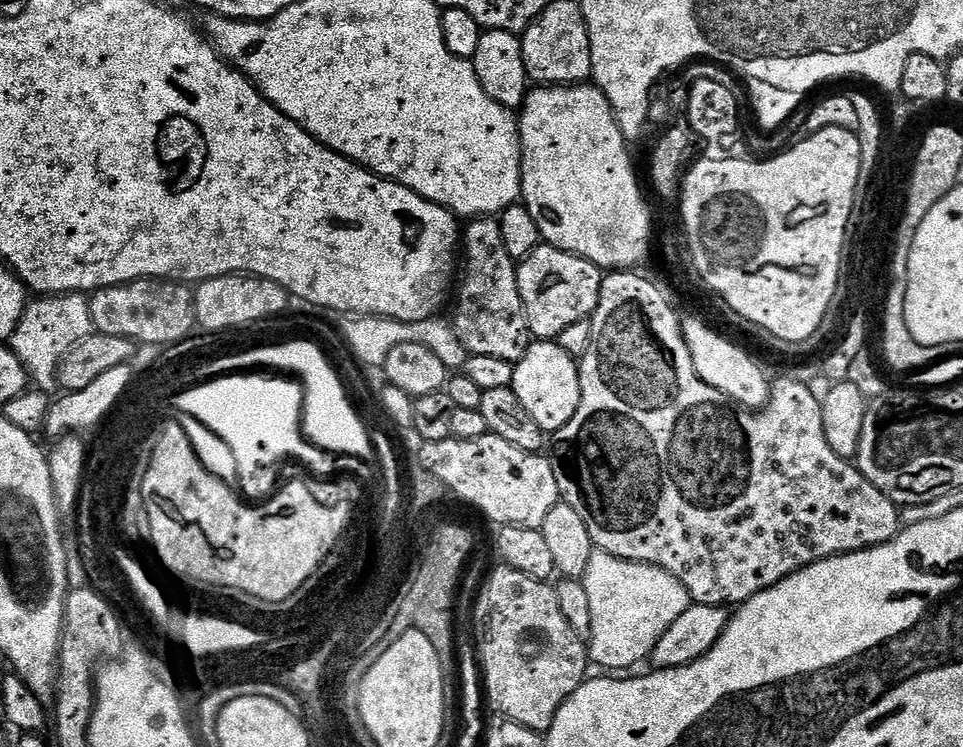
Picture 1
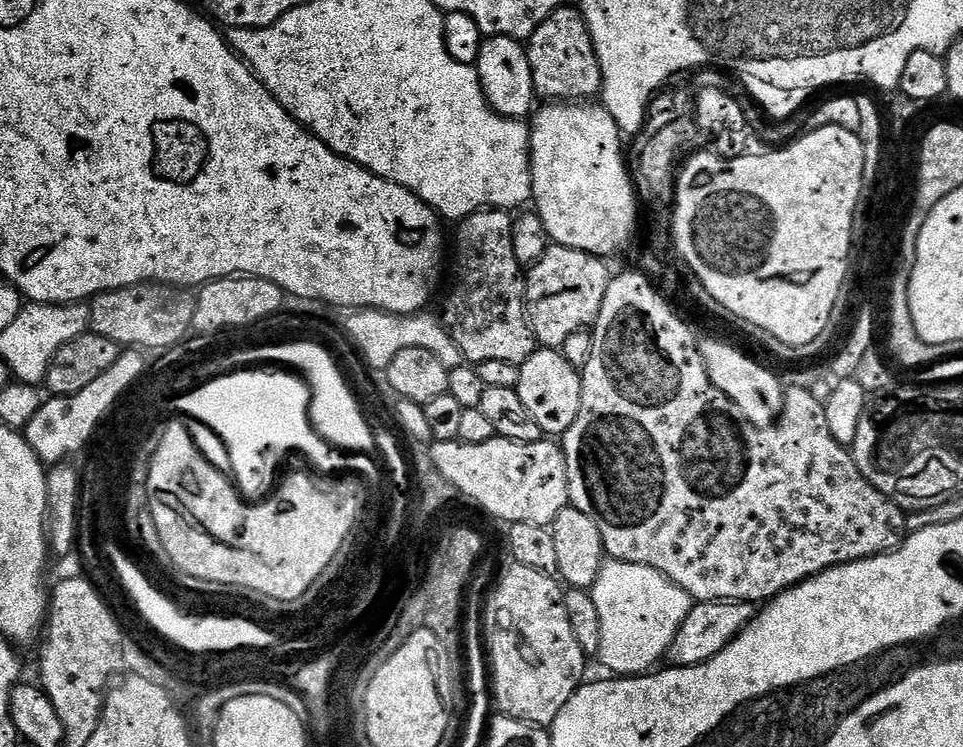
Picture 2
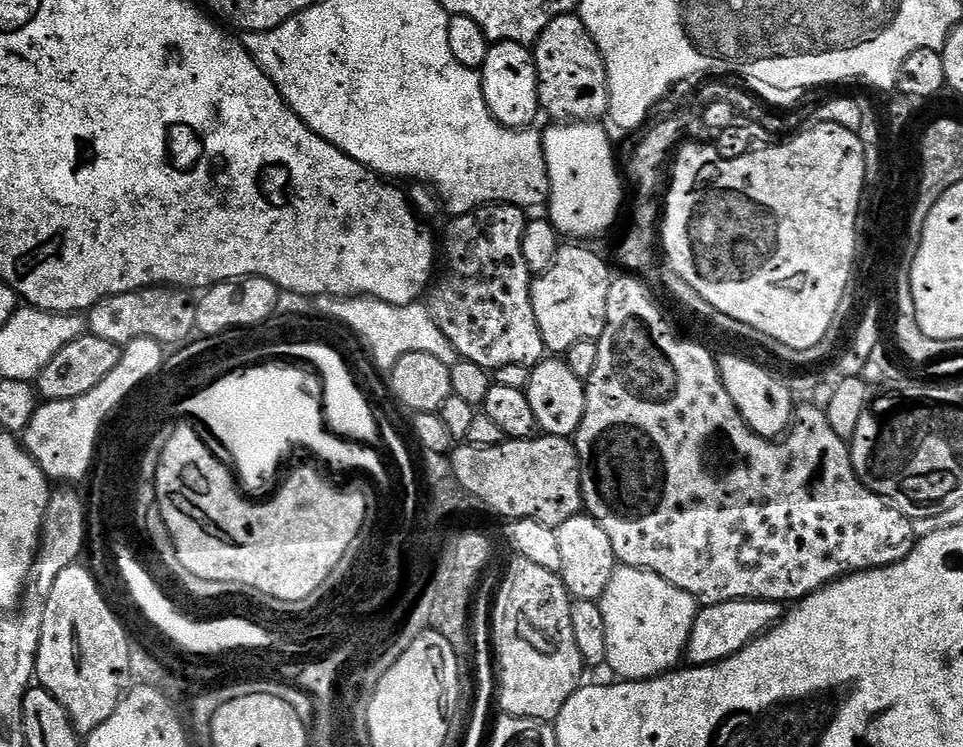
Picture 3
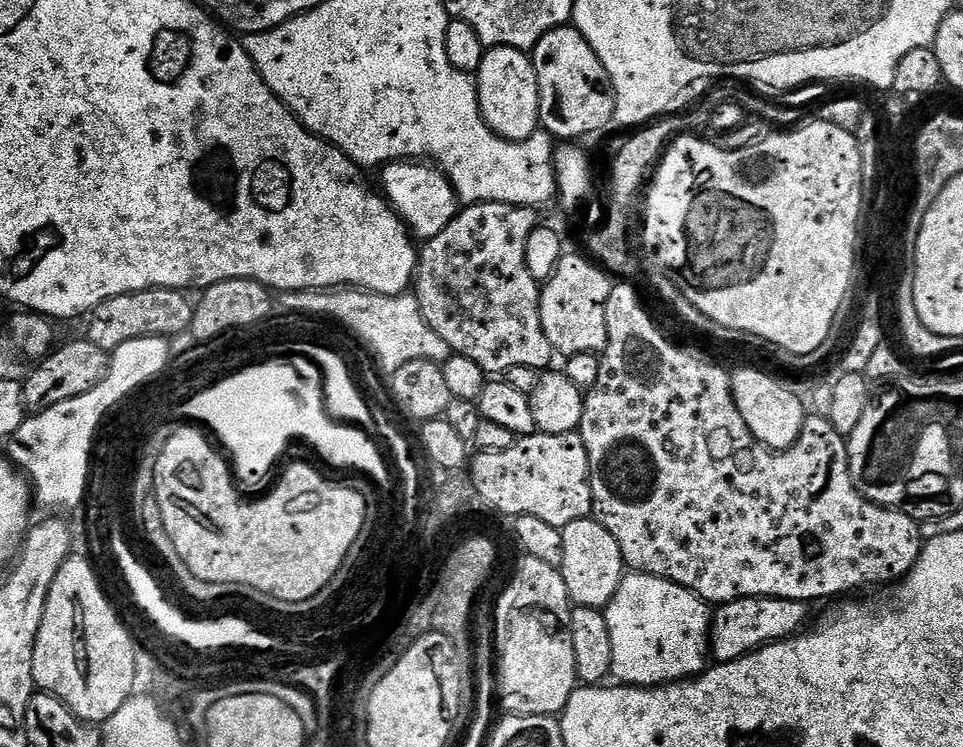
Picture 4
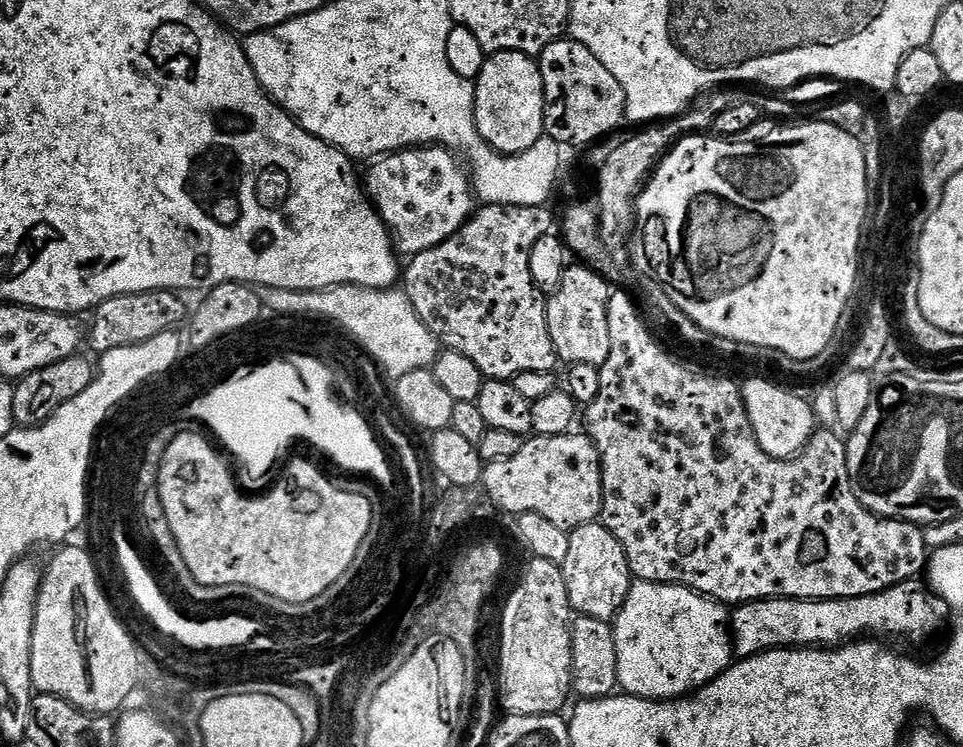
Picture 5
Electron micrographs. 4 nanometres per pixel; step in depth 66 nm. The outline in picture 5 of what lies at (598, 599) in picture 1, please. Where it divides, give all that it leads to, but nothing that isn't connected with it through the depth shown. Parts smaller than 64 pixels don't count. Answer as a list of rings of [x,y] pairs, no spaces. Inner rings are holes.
[[[636,580],[630,594],[626,594],[626,602],[622,602],[622,610],[616,615],[614,627],[614,642],[618,646],[618,685],[627,695],[637,696],[643,700],[679,700],[705,688],[714,678],[718,678],[734,663],[734,649],[730,631],[730,612],[719,600],[711,600],[709,596],[702,596],[692,588],[683,588],[680,584],[655,584],[645,580]]]

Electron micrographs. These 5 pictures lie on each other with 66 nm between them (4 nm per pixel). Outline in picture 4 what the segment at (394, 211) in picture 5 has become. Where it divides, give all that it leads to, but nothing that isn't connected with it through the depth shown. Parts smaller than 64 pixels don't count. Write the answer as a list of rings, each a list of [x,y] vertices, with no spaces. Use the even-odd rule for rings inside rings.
[[[397,162],[383,165],[383,172],[383,195],[417,241],[434,238],[450,226],[458,211],[458,201],[451,180],[439,168],[428,162]]]

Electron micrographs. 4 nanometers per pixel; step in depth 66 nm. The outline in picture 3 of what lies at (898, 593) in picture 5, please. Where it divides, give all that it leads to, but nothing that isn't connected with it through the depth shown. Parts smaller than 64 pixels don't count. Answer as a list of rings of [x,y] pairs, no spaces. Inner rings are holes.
[[[735,600],[704,604],[697,611],[694,626],[690,630],[687,663],[692,666],[717,664],[738,654],[738,650],[742,650],[776,625],[785,611],[785,605],[774,600]]]

